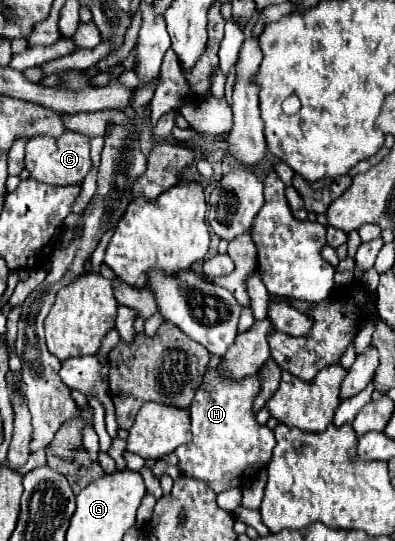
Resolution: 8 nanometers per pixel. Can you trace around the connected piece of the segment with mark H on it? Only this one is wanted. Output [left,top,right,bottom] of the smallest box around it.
[174,361,276,493]

